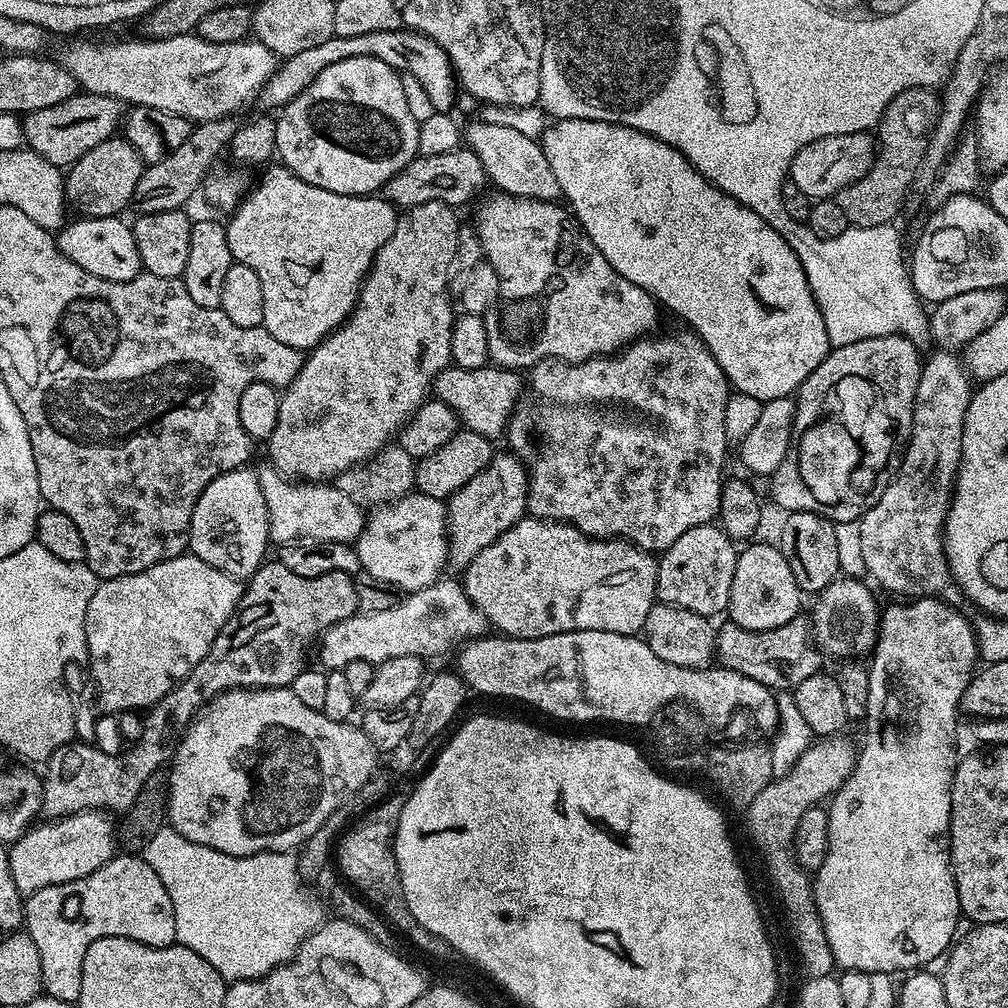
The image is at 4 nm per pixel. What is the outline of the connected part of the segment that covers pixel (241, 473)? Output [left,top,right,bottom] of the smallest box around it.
[188,466,270,578]

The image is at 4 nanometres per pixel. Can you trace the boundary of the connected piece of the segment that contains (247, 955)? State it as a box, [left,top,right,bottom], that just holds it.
[142,826,322,982]

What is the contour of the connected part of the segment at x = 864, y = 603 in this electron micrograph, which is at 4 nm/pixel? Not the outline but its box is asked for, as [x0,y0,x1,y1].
[810,578,881,658]

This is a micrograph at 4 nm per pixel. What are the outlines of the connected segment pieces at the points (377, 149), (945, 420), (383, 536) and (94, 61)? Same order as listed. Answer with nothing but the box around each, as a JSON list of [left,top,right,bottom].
[[276,58,420,196],[859,352,974,598],[354,494,448,593],[62,34,278,122]]

